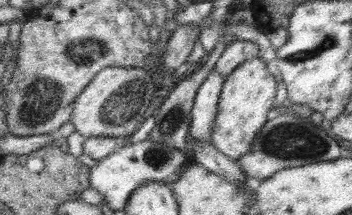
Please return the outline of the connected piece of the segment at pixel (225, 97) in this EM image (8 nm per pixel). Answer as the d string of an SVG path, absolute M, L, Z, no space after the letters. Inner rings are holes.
M253 57L237 65L225 77L210 139L215 148L230 161L237 162L238 158L251 152L256 136L268 121L267 114L275 108L276 81L274 76L275 72L263 59Z

